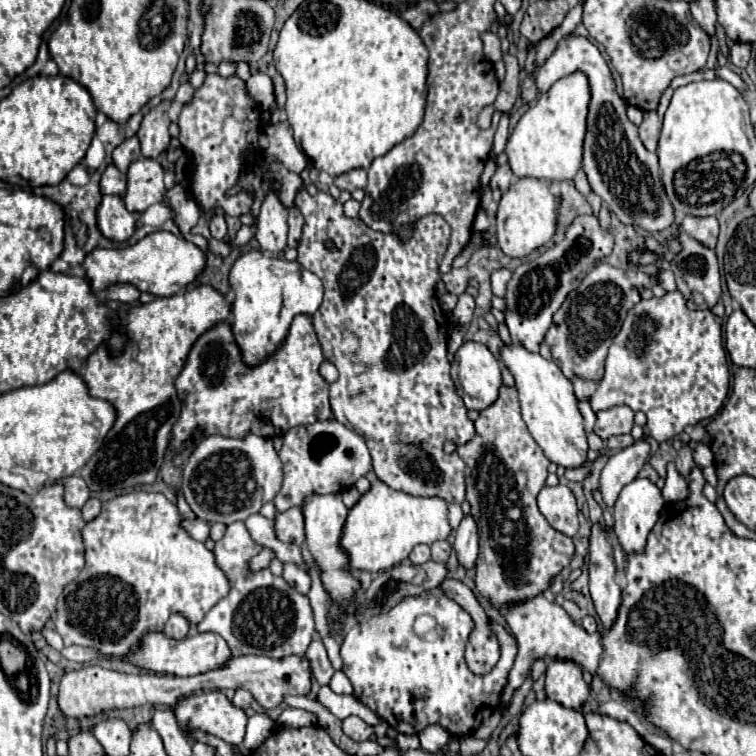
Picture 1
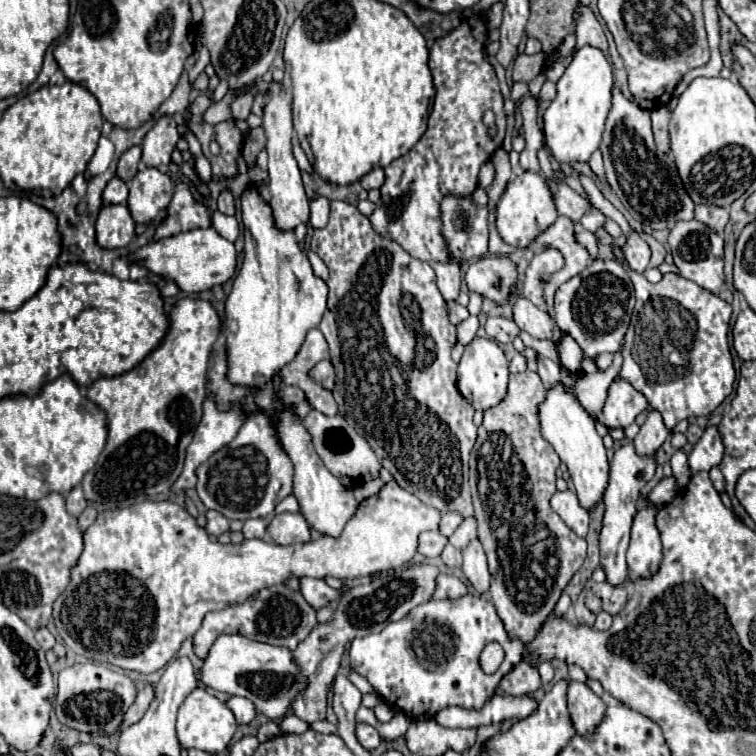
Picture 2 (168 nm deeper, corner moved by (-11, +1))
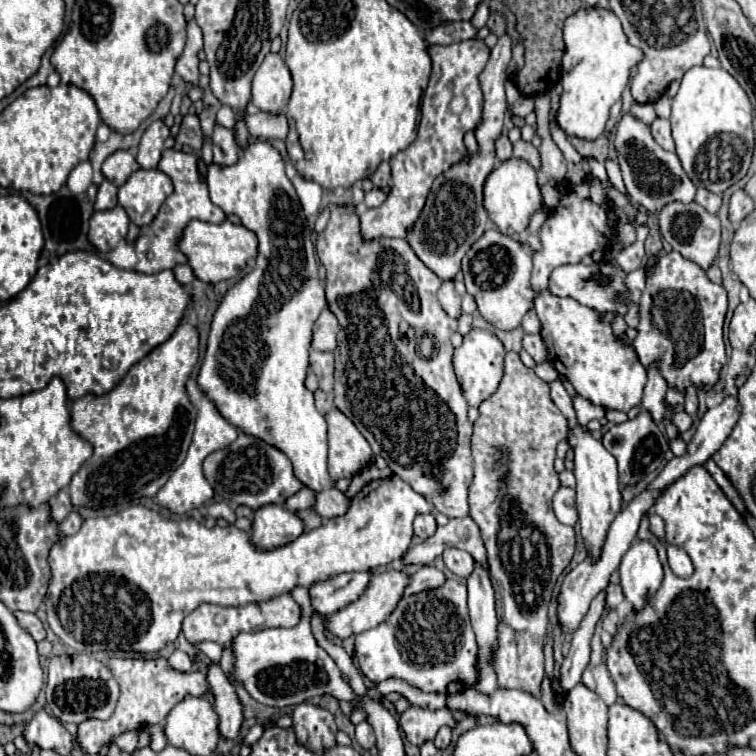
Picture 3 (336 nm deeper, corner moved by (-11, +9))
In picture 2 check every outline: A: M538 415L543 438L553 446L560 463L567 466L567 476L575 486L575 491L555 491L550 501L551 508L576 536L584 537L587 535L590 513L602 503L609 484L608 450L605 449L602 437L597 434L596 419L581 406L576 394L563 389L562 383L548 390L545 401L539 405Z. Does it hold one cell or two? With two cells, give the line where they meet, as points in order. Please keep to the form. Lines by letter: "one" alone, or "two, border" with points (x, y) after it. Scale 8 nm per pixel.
A: two, border (575, 491), (575, 498), (578, 503), (589, 513)

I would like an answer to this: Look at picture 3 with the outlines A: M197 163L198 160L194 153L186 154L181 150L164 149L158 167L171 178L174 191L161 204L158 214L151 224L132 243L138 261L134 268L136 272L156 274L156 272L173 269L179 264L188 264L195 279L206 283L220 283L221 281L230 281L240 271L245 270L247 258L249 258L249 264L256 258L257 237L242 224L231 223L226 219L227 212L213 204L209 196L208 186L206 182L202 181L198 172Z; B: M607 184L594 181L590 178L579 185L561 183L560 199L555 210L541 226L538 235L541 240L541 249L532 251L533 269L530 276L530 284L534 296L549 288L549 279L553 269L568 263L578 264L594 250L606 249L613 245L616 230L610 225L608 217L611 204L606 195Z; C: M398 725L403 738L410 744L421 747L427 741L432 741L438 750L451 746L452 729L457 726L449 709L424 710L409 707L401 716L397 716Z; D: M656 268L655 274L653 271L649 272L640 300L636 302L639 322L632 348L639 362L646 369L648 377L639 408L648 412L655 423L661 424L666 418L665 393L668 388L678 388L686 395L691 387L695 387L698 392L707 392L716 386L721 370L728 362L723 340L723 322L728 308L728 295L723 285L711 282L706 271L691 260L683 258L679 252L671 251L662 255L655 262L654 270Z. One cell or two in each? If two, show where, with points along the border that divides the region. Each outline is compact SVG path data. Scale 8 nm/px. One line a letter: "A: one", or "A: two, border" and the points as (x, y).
A: two, border (225, 219), (220, 223), (210, 223), (193, 218), (182, 228), (177, 248), (186, 263)
B: one
C: two, border (452, 728), (444, 725), (435, 734), (433, 740)
D: two, border (645, 368), (652, 361), (655, 361), (668, 387)

